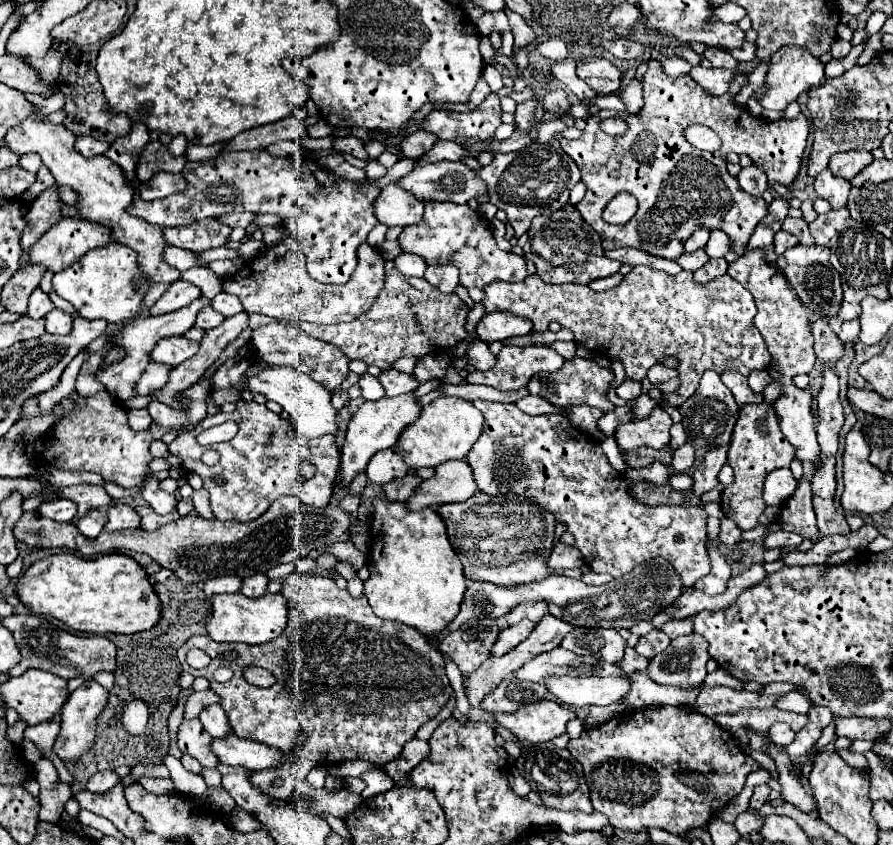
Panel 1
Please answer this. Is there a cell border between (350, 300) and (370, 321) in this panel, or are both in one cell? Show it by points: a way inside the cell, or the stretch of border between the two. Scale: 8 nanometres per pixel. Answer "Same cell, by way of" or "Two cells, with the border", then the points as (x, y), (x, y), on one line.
Two cells, with the border (319, 324), (349, 323), (356, 320), (361, 314), (368, 312), (369, 308), (373, 307), (375, 300), (380, 296), (381, 290), (385, 285), (385, 279)

